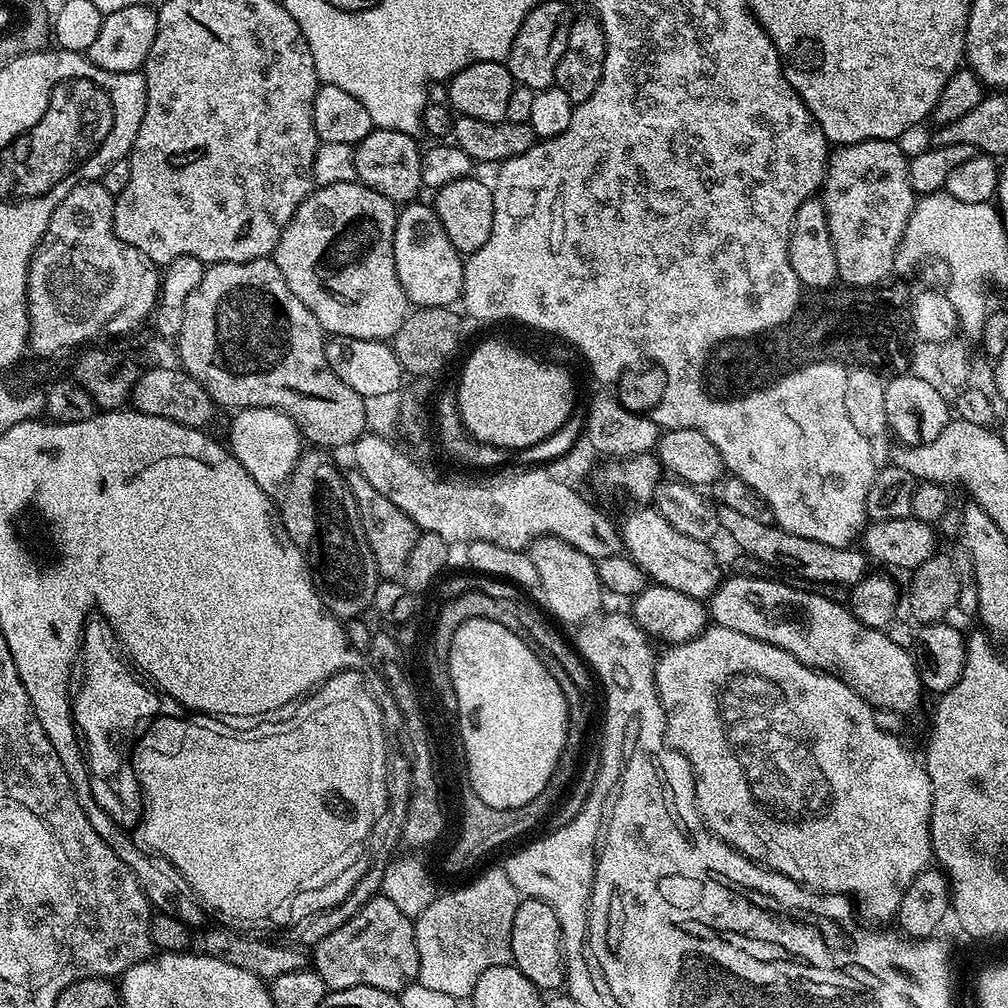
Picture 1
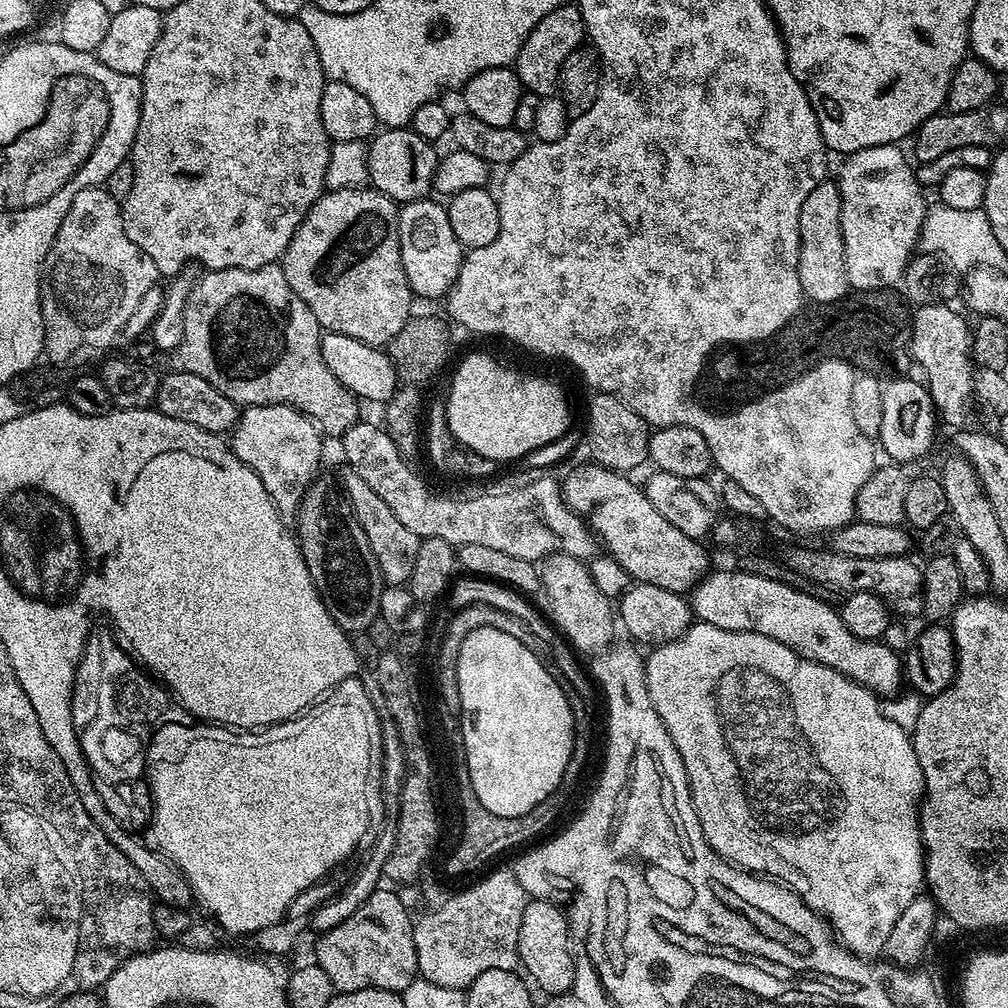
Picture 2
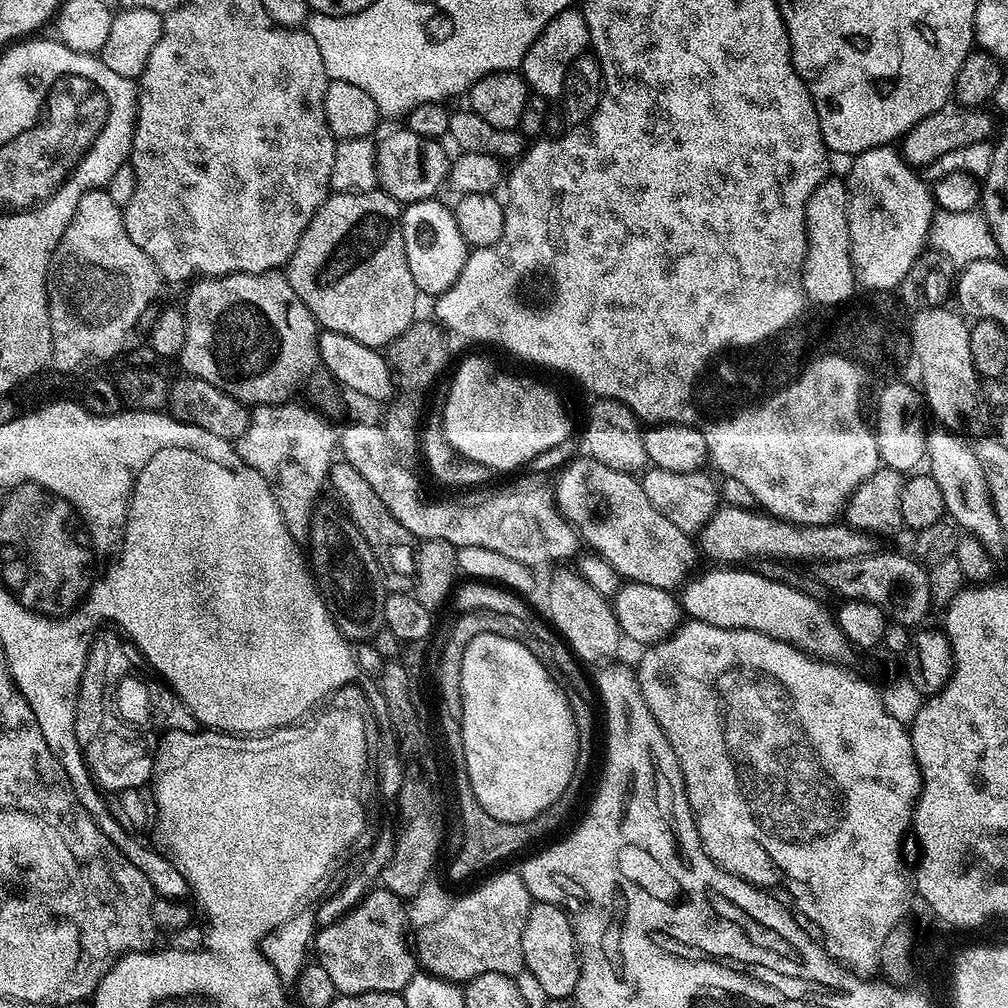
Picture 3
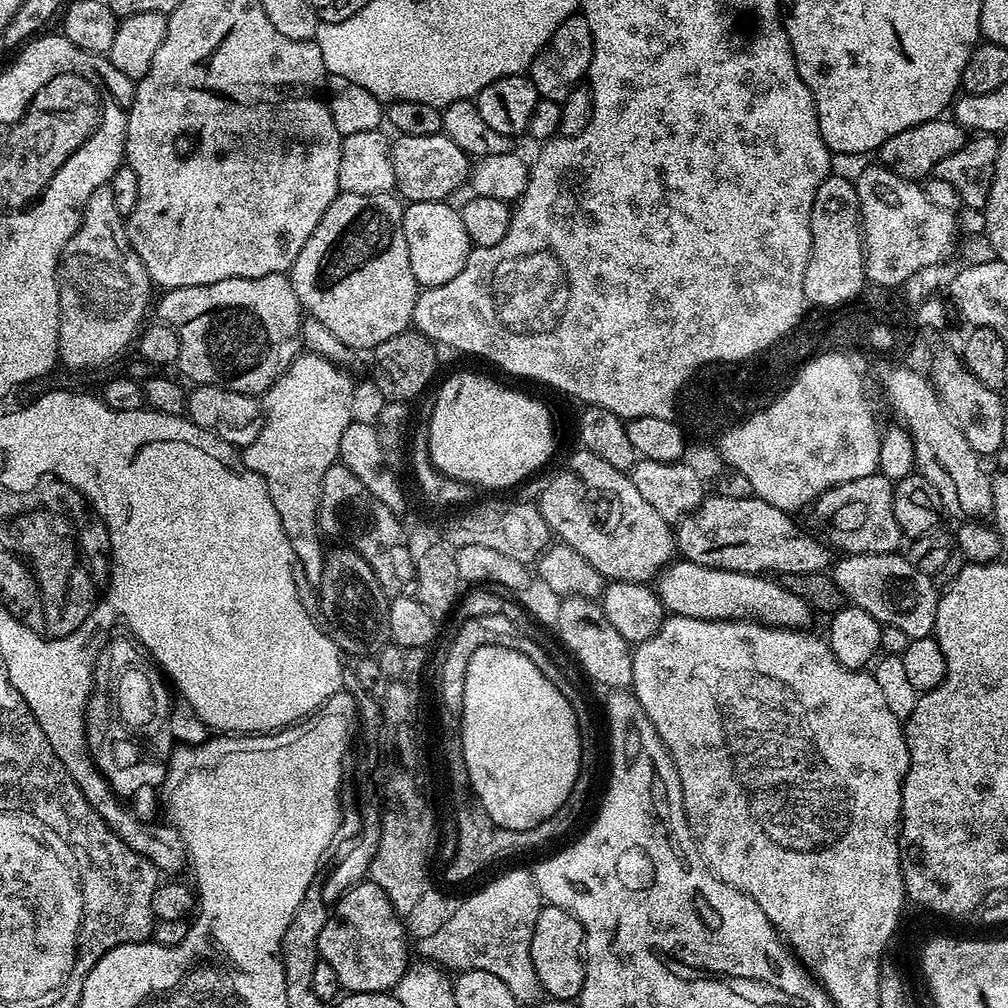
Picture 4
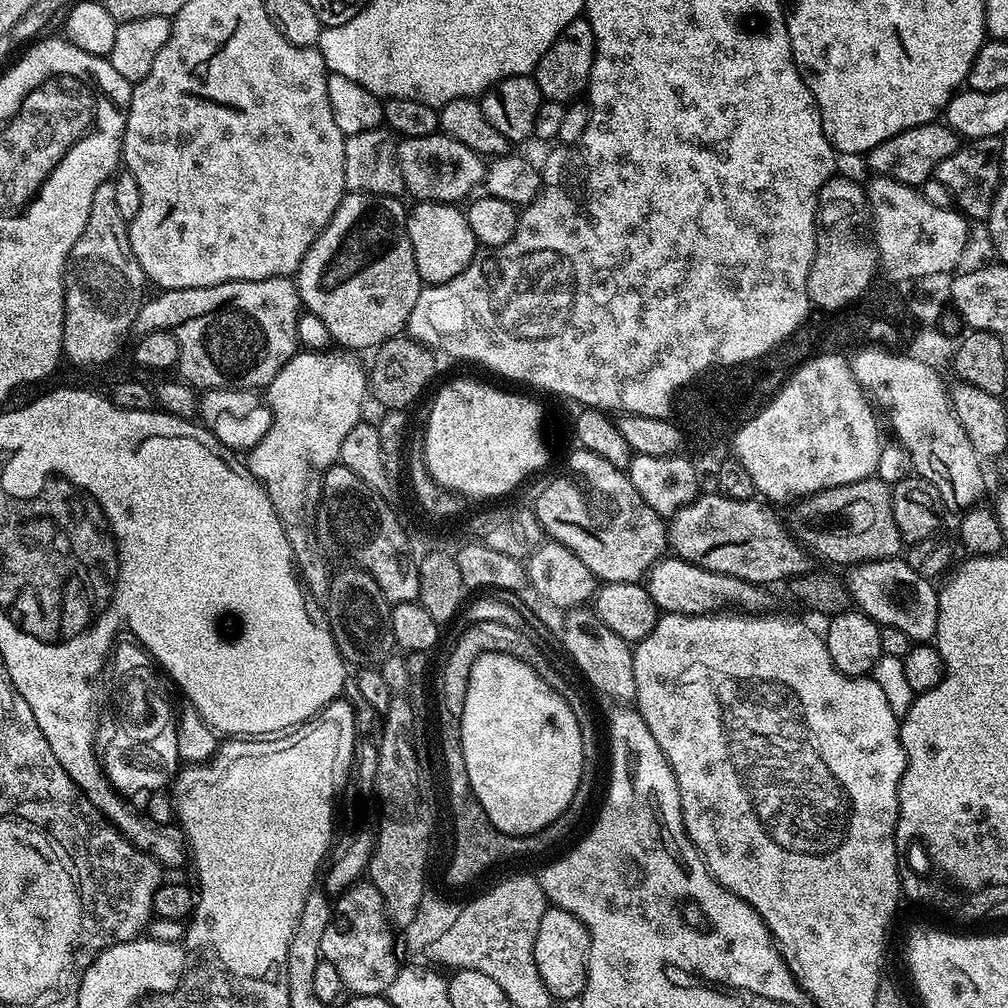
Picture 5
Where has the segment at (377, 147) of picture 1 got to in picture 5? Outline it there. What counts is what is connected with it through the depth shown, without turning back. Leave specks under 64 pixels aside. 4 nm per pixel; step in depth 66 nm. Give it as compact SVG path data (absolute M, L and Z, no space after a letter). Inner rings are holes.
M437 134L401 139L396 145L396 153L404 179L404 192L416 196L412 198L417 201L455 205L460 202L456 200L467 201L477 191L475 188L485 183L486 164L482 157L470 150L470 146L462 146L462 142L454 142L449 136Z

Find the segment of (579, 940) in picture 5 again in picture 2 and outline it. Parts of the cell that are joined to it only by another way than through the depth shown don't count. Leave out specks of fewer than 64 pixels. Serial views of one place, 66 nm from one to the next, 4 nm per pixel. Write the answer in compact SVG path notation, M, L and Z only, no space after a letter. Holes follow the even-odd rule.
M535 898L525 903L522 926L518 926L518 954L520 968L537 989L540 987L545 992L545 997L562 996L572 992L572 983L576 977L576 957L568 931L568 917L559 904Z

